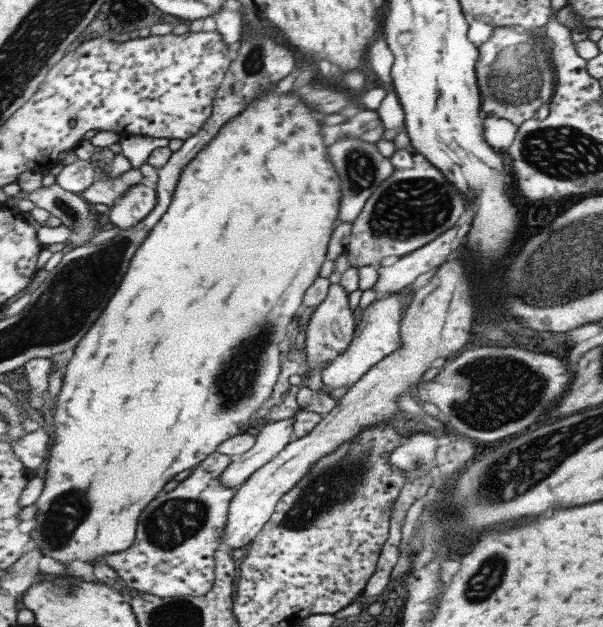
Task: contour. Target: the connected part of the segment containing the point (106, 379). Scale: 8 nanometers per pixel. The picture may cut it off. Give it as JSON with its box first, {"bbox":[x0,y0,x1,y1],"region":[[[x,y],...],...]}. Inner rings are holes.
{"bbox":[31,87,343,567],"region":[[[273,87],[253,105],[249,105],[249,109],[239,113],[239,117],[233,117],[229,125],[225,124],[225,129],[185,167],[168,213],[136,251],[128,272],[124,275],[125,281],[121,283],[121,289],[115,293],[107,304],[105,313],[93,325],[95,329],[91,329],[85,339],[78,343],[79,347],[75,347],[74,355],[66,368],[64,384],[57,397],[53,416],[55,438],[50,449],[50,458],[42,472],[46,486],[35,503],[39,511],[37,524],[31,530],[32,543],[39,546],[44,555],[66,567],[75,559],[93,564],[106,553],[119,553],[132,547],[137,539],[135,533],[139,517],[143,509],[159,495],[159,491],[177,473],[192,471],[212,453],[217,452],[224,441],[249,429],[256,413],[272,399],[272,393],[282,373],[281,343],[287,337],[287,325],[293,323],[293,317],[297,315],[301,303],[304,303],[308,290],[319,279],[323,261],[327,261],[327,249],[335,231],[335,221],[339,218],[343,197],[341,177],[329,157],[329,147],[325,145],[325,137],[321,135],[321,125],[323,123],[315,117],[315,111],[301,97],[297,97],[297,93],[281,93],[277,91],[277,87]]]}

